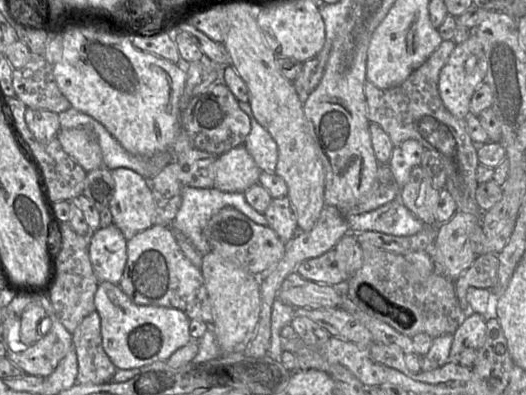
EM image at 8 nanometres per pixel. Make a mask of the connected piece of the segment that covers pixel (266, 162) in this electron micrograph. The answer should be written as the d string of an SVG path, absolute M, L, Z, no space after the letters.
M238 102L238 105L247 114L251 122L251 131L243 145L261 171L276 174L278 159L276 142L269 132L258 123L248 102Z

